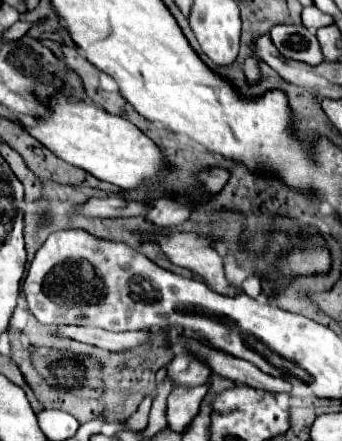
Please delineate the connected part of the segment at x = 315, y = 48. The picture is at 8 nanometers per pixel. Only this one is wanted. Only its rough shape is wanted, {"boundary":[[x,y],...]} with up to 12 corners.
{"boundary":[[274,26],[270,38],[286,58],[312,66],[324,60],[304,26]]}

